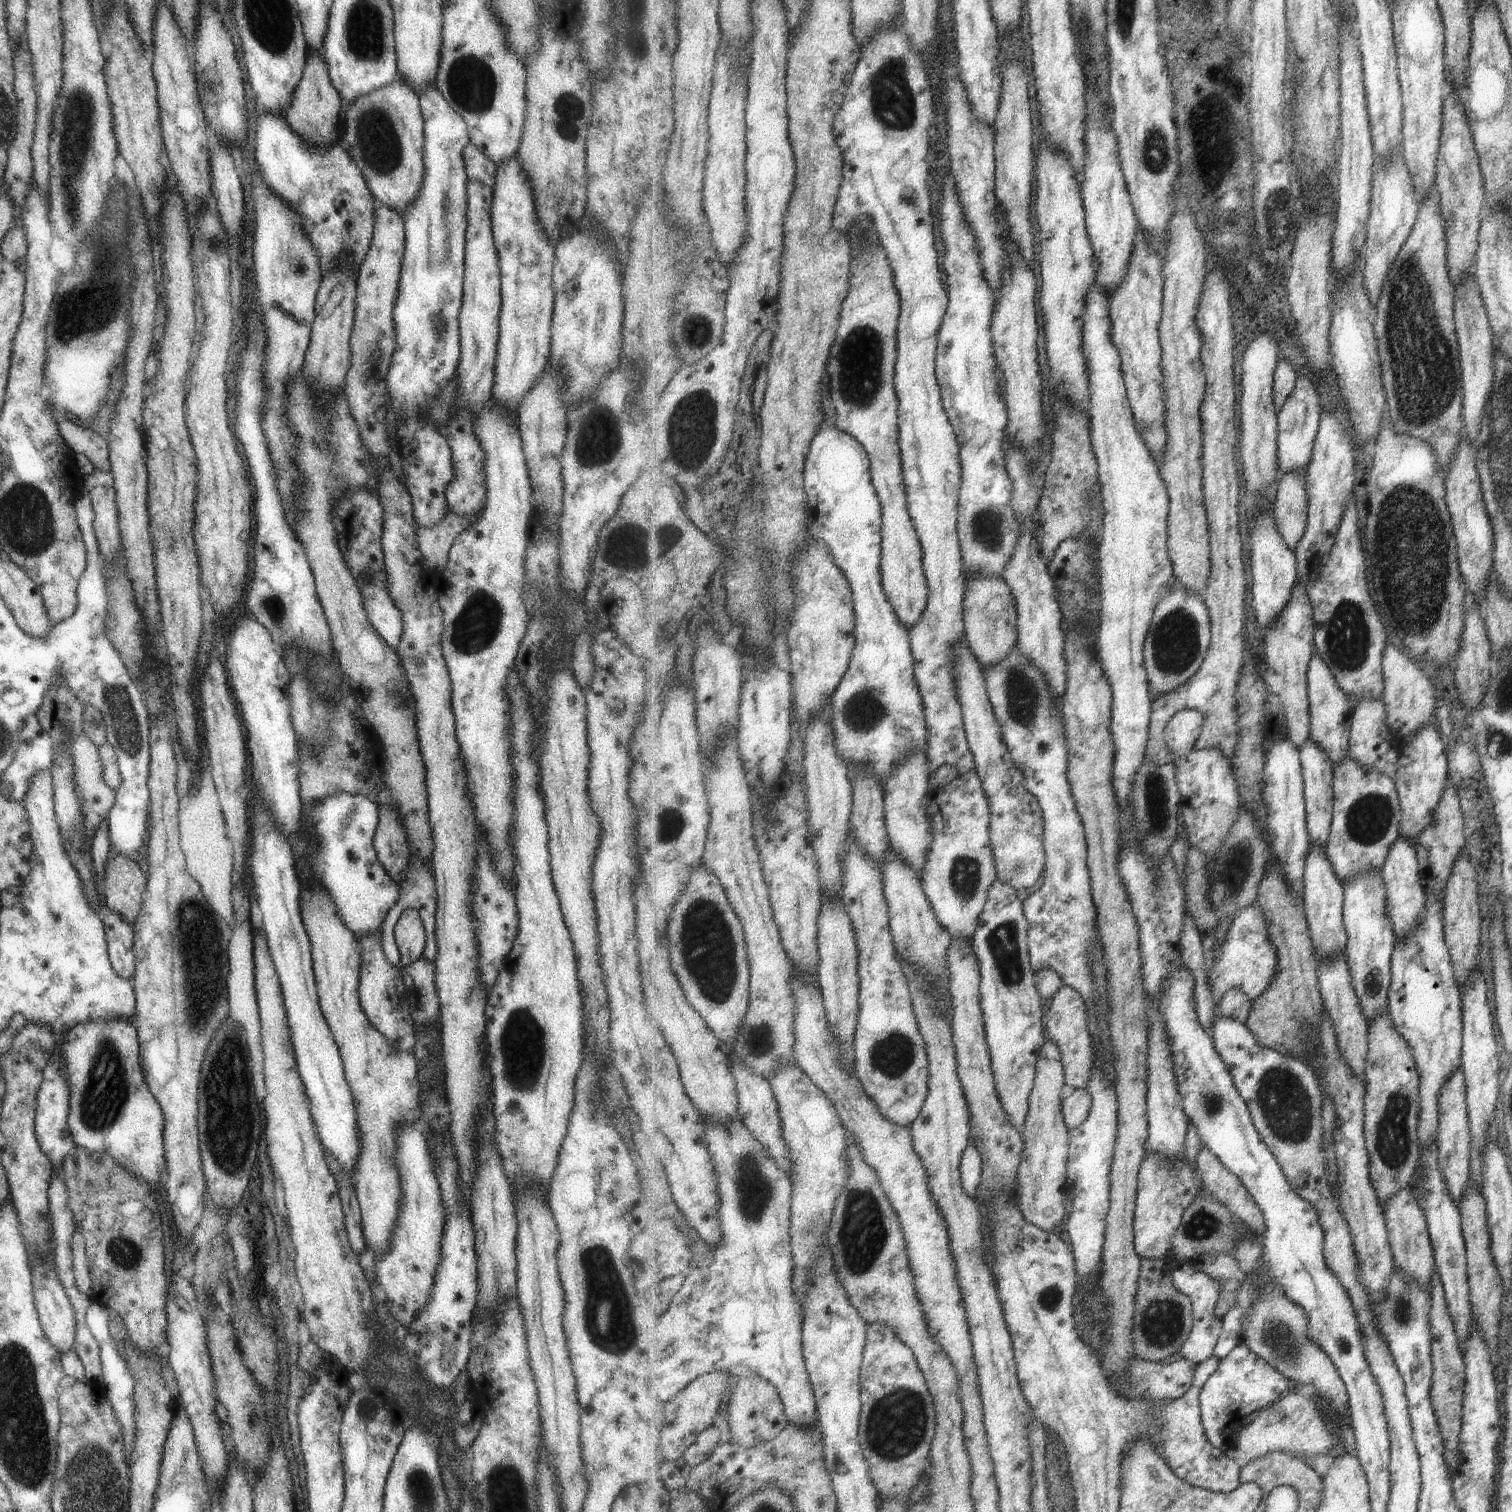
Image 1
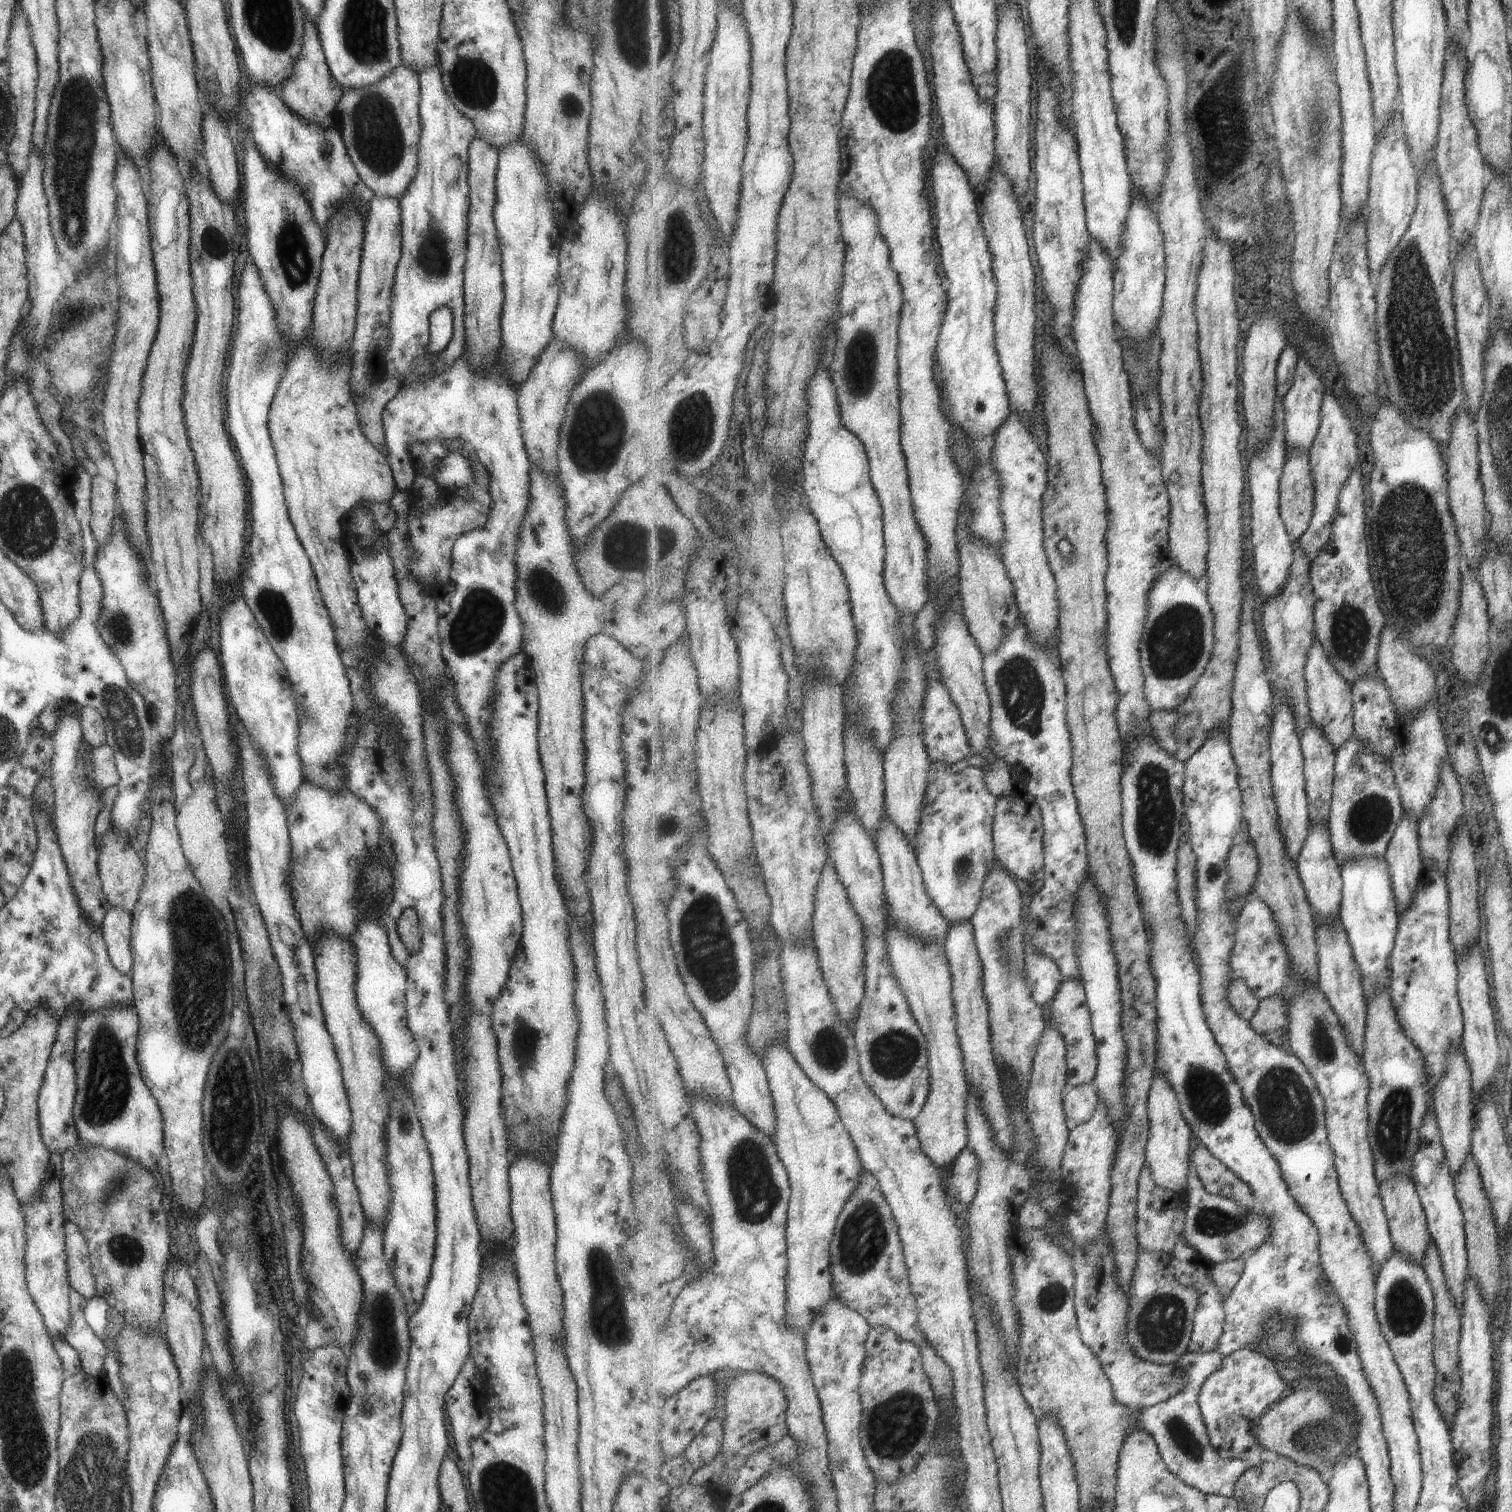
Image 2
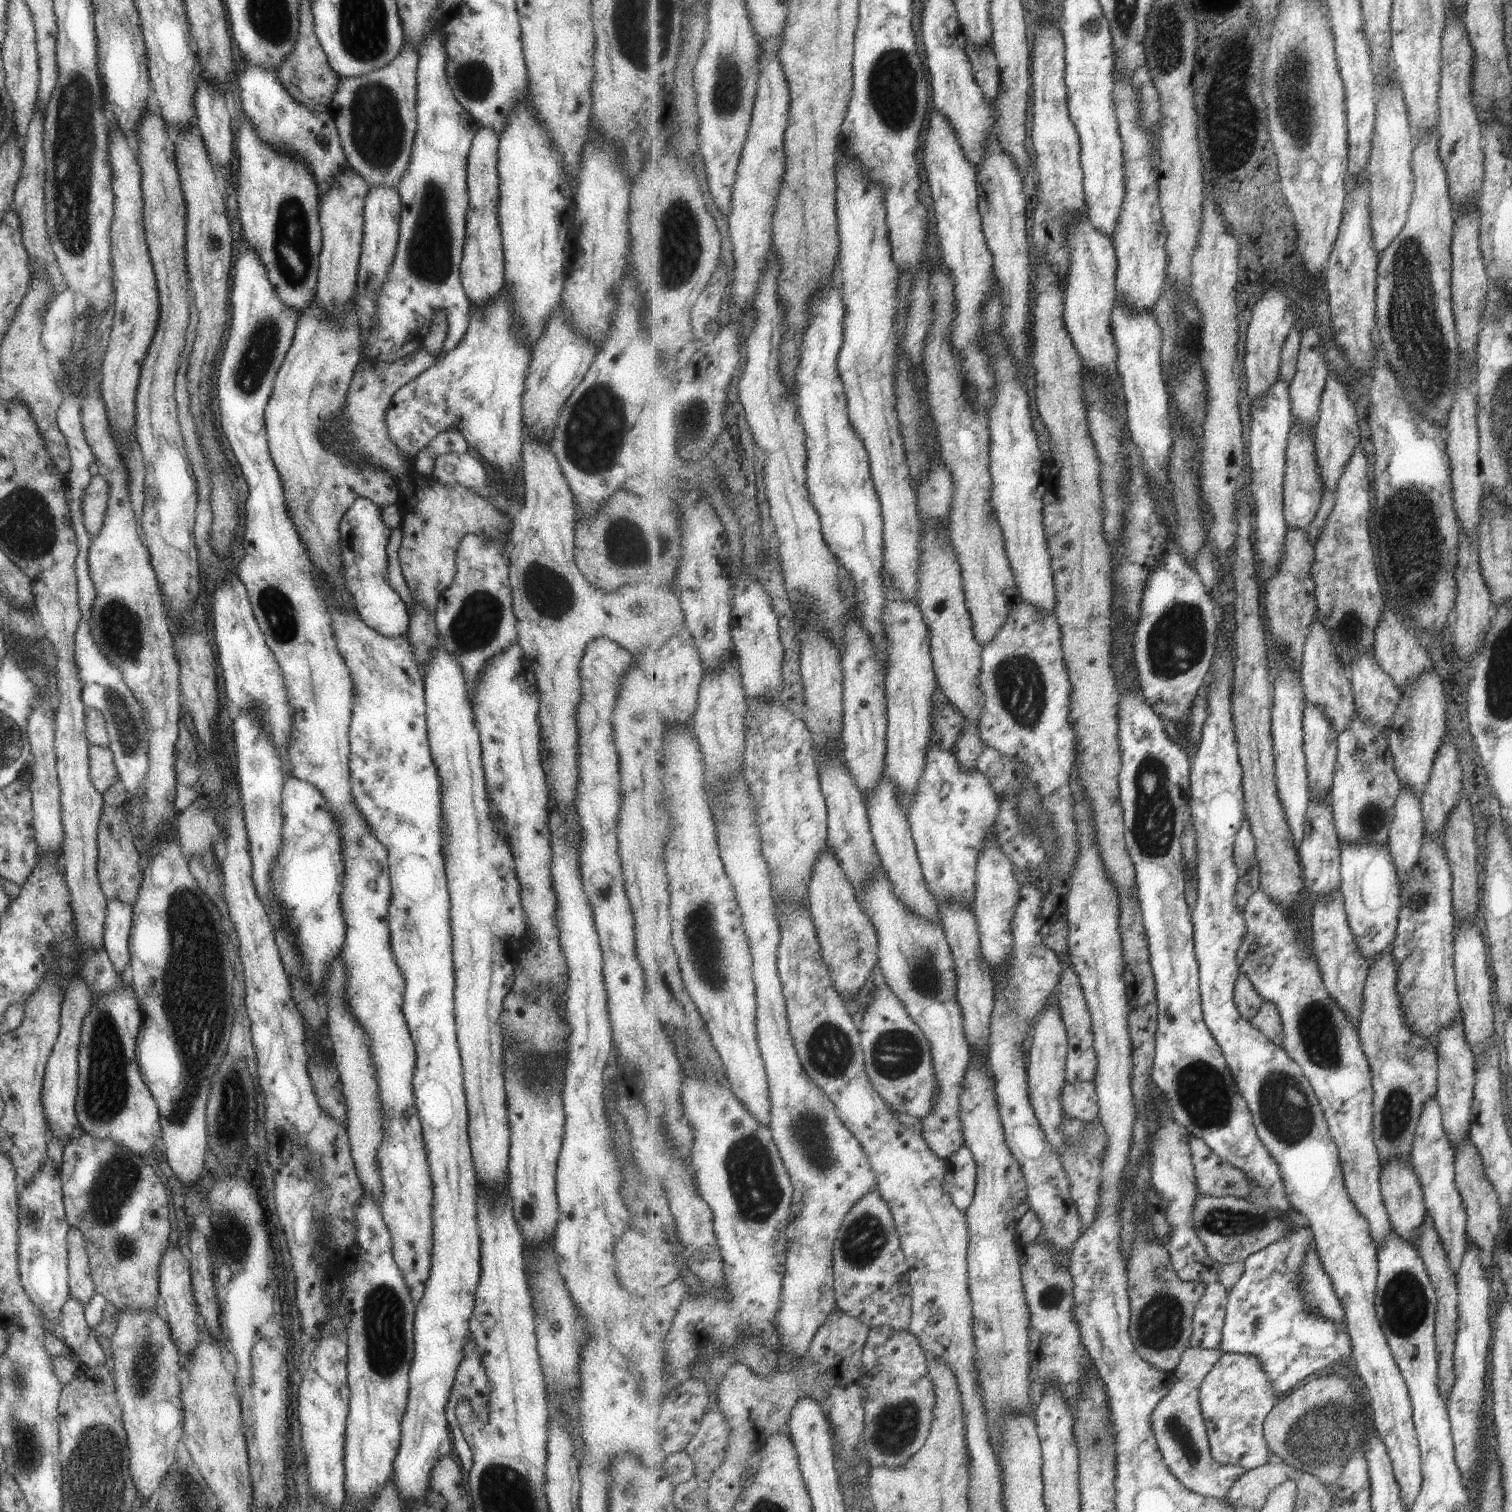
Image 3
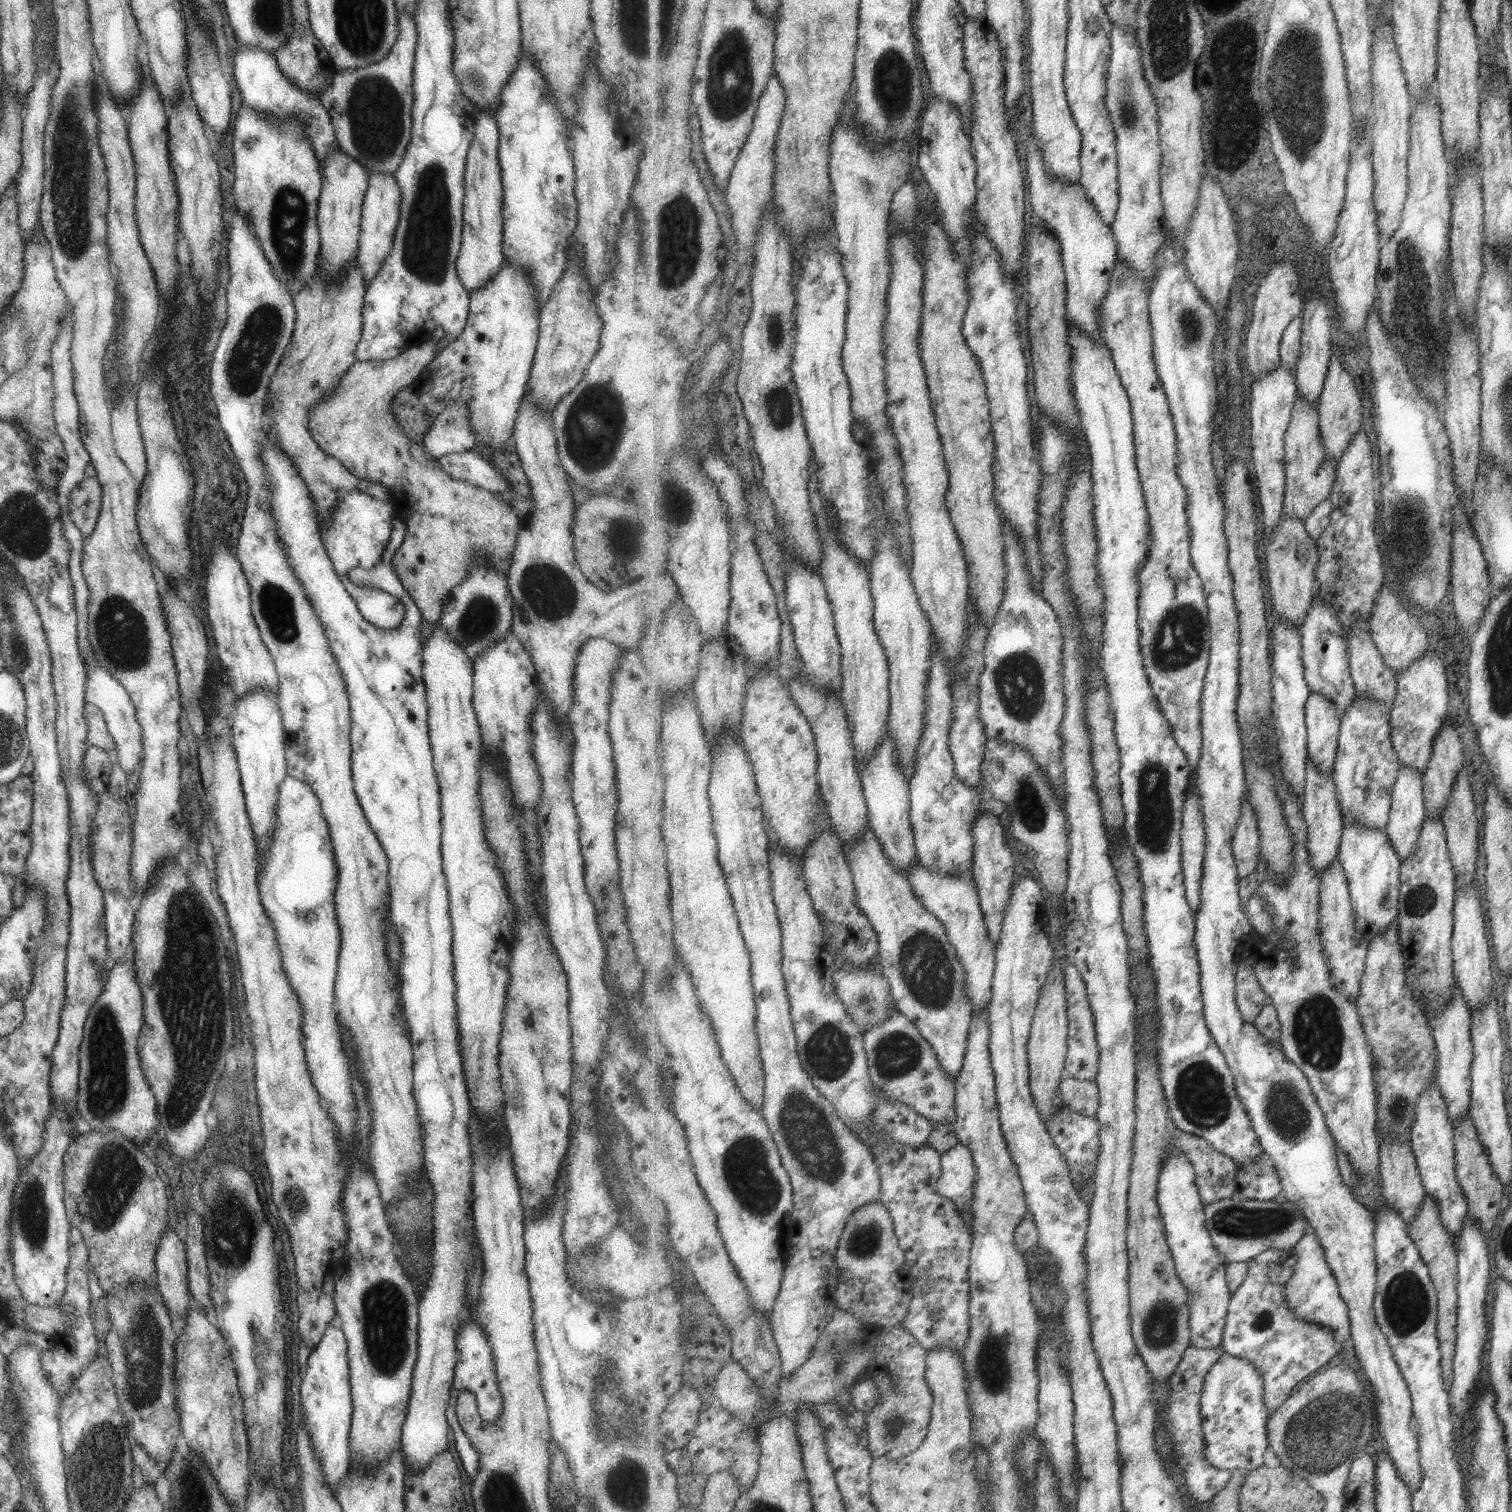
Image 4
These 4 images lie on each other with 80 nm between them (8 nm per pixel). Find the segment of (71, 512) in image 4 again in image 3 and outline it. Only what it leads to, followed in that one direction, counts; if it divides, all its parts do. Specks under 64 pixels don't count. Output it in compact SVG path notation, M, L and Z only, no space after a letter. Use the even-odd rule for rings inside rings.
M100 475L90 476L80 504L82 523L87 534L95 538L100 531L106 511L108 482Z

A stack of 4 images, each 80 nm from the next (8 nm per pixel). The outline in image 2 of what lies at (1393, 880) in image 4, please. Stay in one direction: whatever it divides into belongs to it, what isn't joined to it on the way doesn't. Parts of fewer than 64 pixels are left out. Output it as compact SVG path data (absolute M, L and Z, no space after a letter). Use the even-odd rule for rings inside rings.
M1385 859L1348 861L1342 868L1343 900L1341 920L1358 962L1367 1004L1391 984L1390 956L1398 935L1398 910L1392 876Z

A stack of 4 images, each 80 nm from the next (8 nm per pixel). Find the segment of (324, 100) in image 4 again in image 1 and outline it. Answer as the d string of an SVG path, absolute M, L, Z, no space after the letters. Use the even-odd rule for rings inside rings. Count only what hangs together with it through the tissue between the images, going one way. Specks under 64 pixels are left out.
M399 79L358 96L342 110L345 118L343 142L357 165L372 198L401 213L415 200L424 173L423 119L416 92Z

